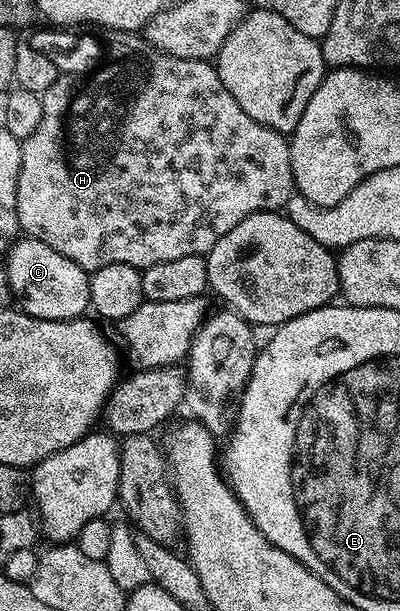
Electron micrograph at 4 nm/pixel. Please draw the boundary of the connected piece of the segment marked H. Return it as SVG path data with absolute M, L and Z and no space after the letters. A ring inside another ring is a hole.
M147 41L142 46L119 46L119 50L111 50L105 54L105 62L109 65L102 68L95 68L82 79L83 82L78 86L76 79L71 76L60 76L53 85L41 95L43 99L43 111L41 112L41 122L37 125L37 130L21 142L21 172L17 176L17 216L19 217L20 231L26 237L41 240L41 244L49 244L49 248L53 248L53 252L61 252L61 256L69 256L69 260L73 260L73 264L77 264L82 270L93 272L97 268L105 268L105 264L129 264L130 266L138 266L146 268L153 264L162 264L165 260L178 260L181 256L193 256L194 254L202 254L206 256L213 248L213 244L217 244L217 240L221 240L221 236L225 236L225 232L229 232L232 228L237 228L237 224L241 224L241 220L245 220L245 216L253 216L257 212L265 212L266 210L282 211L287 205L287 201L291 195L296 193L295 181L293 180L293 168L291 167L291 144L284 135L278 134L273 128L257 124L257 120L253 120L253 116L245 113L245 108L241 108L241 104L237 104L237 100L233 100L233 96L229 96L229 88L225 88L225 84L221 84L221 76L218 69L210 61L207 60L185 60L177 56L169 56L163 54L154 46L148 44ZM75 97L83 98L83 106L79 106L75 110Z

